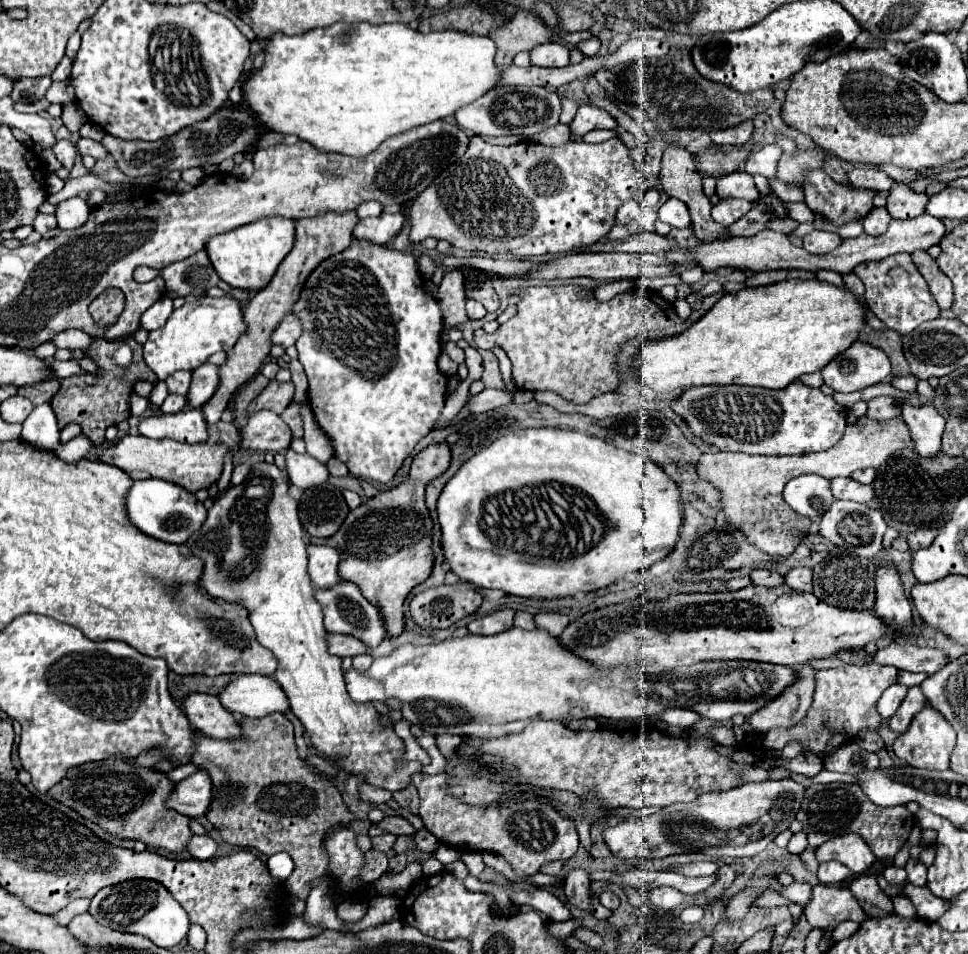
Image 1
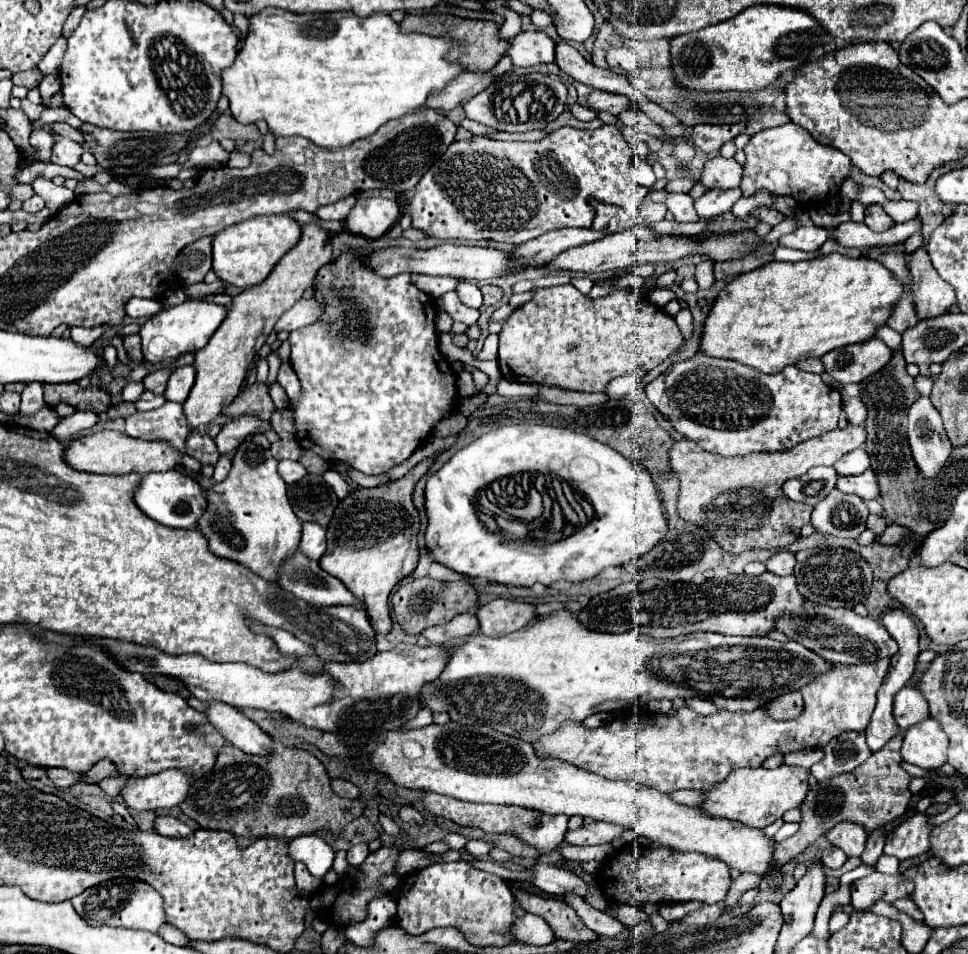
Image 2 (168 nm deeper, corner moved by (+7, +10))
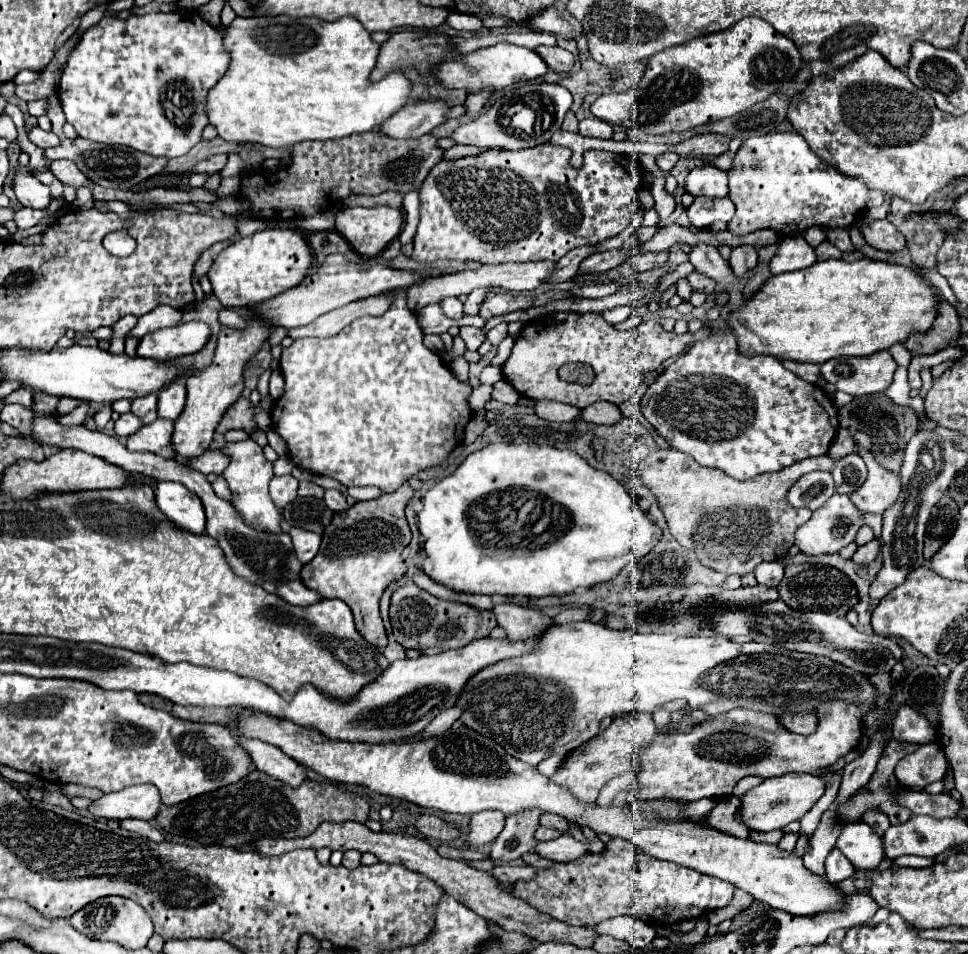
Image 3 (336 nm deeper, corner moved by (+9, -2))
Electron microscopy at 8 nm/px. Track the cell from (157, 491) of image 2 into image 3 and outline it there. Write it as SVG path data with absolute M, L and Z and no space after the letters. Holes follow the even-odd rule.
M156 482L154 486L158 510L180 530L204 534L204 508L198 496L178 482Z

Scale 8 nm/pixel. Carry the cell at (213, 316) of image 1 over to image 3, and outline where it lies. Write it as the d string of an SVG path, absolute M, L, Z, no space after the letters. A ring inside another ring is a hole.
M200 320L160 328L140 340L138 356L168 362L186 354L196 354L208 344L210 334L210 326Z

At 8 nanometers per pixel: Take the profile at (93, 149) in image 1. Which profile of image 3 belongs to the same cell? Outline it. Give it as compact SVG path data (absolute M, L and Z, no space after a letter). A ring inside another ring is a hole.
M32 128L32 132L28 134L28 138L36 144L36 146L40 146L40 148L52 148L52 146L58 146L60 144L60 136L56 136L54 132L44 132L42 128Z

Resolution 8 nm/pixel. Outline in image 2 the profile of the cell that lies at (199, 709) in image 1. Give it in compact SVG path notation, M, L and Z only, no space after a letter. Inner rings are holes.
M210 702L206 716L222 732L222 736L242 752L264 756L272 750L272 738L262 732L258 724L246 718L240 710L224 702Z

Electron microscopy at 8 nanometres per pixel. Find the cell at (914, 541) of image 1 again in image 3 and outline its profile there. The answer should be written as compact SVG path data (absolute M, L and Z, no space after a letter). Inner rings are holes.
M872 540L872 542L864 544L864 546L860 546L856 550L856 554L852 556L852 560L856 564L870 564L878 556L878 552L880 552L880 542L878 540Z

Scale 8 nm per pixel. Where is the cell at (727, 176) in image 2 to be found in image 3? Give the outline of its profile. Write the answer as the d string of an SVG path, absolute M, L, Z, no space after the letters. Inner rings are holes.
M704 164L688 174L684 188L692 196L724 198L728 196L728 174L712 164Z

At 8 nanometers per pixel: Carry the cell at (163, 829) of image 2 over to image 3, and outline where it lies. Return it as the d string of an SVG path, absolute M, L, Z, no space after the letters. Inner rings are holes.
M124 820L122 822L122 828L130 830L130 832L136 832L144 838L150 838L154 842L164 842L164 834L160 832L160 828L156 828L152 822L144 822L144 820Z

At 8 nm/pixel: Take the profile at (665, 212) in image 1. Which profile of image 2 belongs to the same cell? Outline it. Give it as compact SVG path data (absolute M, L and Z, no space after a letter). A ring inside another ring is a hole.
M666 190L652 192L654 202L664 202L668 210L674 214L676 222L700 222L700 216L696 216L694 200L690 194L670 194Z

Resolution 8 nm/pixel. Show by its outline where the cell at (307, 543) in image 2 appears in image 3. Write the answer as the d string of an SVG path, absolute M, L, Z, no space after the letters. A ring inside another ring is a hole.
M292 528L290 530L290 538L294 542L296 556L298 556L298 560L302 560L302 564L308 564L318 554L322 536L314 534L314 532L306 532L302 528Z

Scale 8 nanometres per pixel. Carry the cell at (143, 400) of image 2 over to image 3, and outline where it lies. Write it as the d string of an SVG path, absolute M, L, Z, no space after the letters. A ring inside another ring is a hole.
M128 412L128 414L122 414L122 416L116 420L114 430L116 430L118 436L130 436L130 434L134 434L140 426L142 426L142 420L138 420L136 414Z

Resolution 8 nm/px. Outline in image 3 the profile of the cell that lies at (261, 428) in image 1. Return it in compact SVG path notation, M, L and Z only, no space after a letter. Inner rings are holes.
M210 448L204 454L200 454L198 458L190 460L190 468L202 472L202 474L222 474L226 464L230 462L230 458L220 450L220 448Z

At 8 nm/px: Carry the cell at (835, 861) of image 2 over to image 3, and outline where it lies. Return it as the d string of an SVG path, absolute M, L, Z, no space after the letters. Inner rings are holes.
M836 848L828 854L828 858L826 858L826 878L832 884L842 882L844 878L852 876L854 870L856 868L850 864L850 860L846 860L846 856L842 856L842 852L838 852Z

